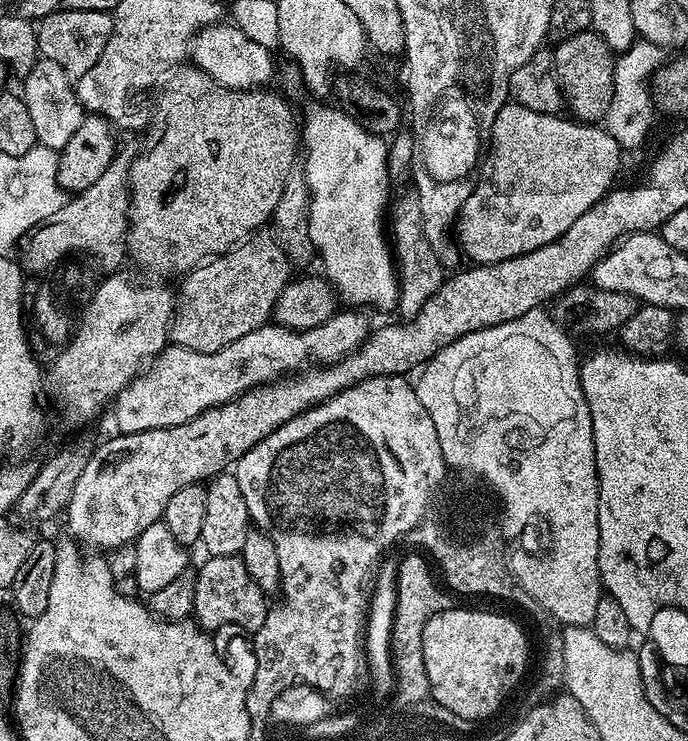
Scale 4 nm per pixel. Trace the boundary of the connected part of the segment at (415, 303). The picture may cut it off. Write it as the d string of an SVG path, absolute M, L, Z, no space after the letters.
M408 190L397 200L395 197L391 205L390 244L394 249L394 263L400 282L398 312L401 312L401 317L410 318L418 314L422 306L426 306L428 299L443 286L446 279L445 266L442 262L438 262L438 254L434 254L434 246L430 246L430 241L426 239L426 230L422 230L422 206L418 206L415 191Z

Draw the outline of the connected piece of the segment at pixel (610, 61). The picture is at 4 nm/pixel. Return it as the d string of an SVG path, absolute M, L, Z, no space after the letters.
M594 31L575 33L561 39L552 53L556 77L564 91L564 103L567 111L577 121L596 124L603 121L610 110L610 98L614 98L614 66L616 56L610 46Z

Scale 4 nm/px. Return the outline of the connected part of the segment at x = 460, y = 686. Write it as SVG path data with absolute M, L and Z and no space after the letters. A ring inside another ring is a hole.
M455 607L434 614L430 622L426 622L426 630L422 630L422 654L426 658L426 674L432 687L431 699L436 699L441 709L455 709L464 716L482 716L492 711L524 663L524 641L518 628L513 617L499 616L496 612L476 612L472 608Z

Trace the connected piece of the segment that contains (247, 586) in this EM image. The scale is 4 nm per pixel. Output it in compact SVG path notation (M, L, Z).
M208 556L200 572L195 573L194 606L192 611L199 627L213 630L233 624L244 628L245 633L256 634L266 622L270 604L266 594L246 574L246 566L239 556Z

